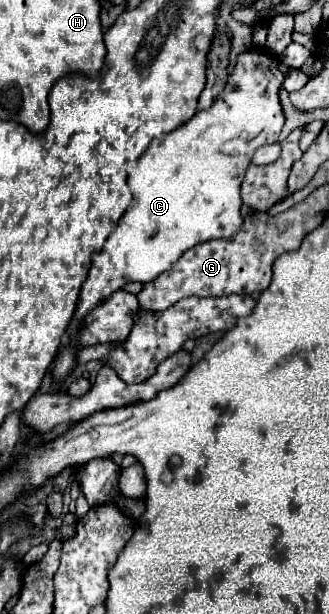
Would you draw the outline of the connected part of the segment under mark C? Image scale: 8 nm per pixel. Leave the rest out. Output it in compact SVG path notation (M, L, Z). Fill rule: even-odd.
M247 49L241 53L233 75L213 105L199 111L179 129L159 135L139 157L135 171L127 179L133 205L125 211L101 253L93 257L67 329L67 345L59 349L51 369L53 385L63 385L75 371L77 353L81 351L77 345L79 325L113 291L135 281L149 283L193 245L211 239L233 239L239 231L243 225L239 209L243 205L241 183L245 171L259 147L277 143L285 123L279 103L283 73L277 69L277 63L277 55L271 55L267 49Z

